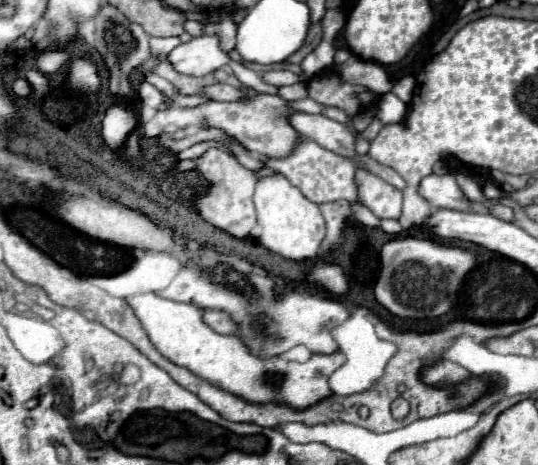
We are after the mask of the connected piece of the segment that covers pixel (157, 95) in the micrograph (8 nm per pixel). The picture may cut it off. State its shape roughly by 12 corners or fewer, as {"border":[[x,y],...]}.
{"border":[[142,81],[136,87],[142,105],[166,109],[154,85]]}

